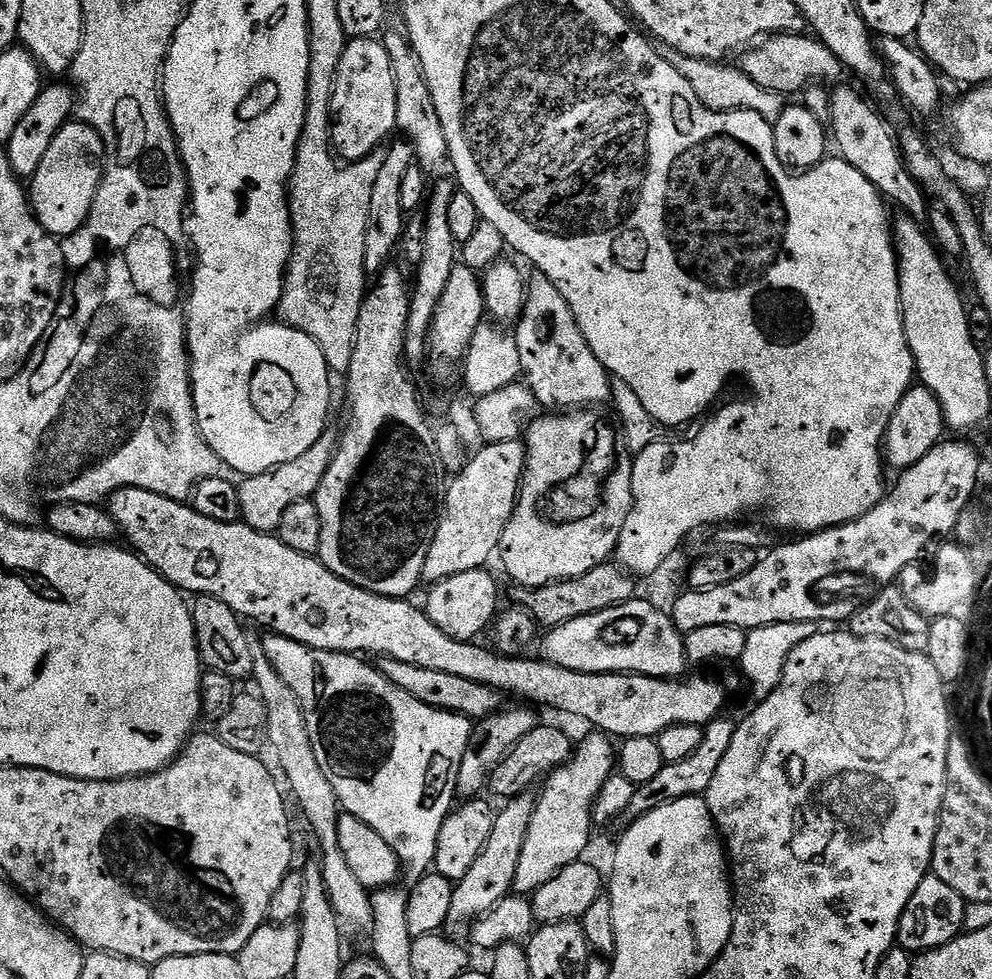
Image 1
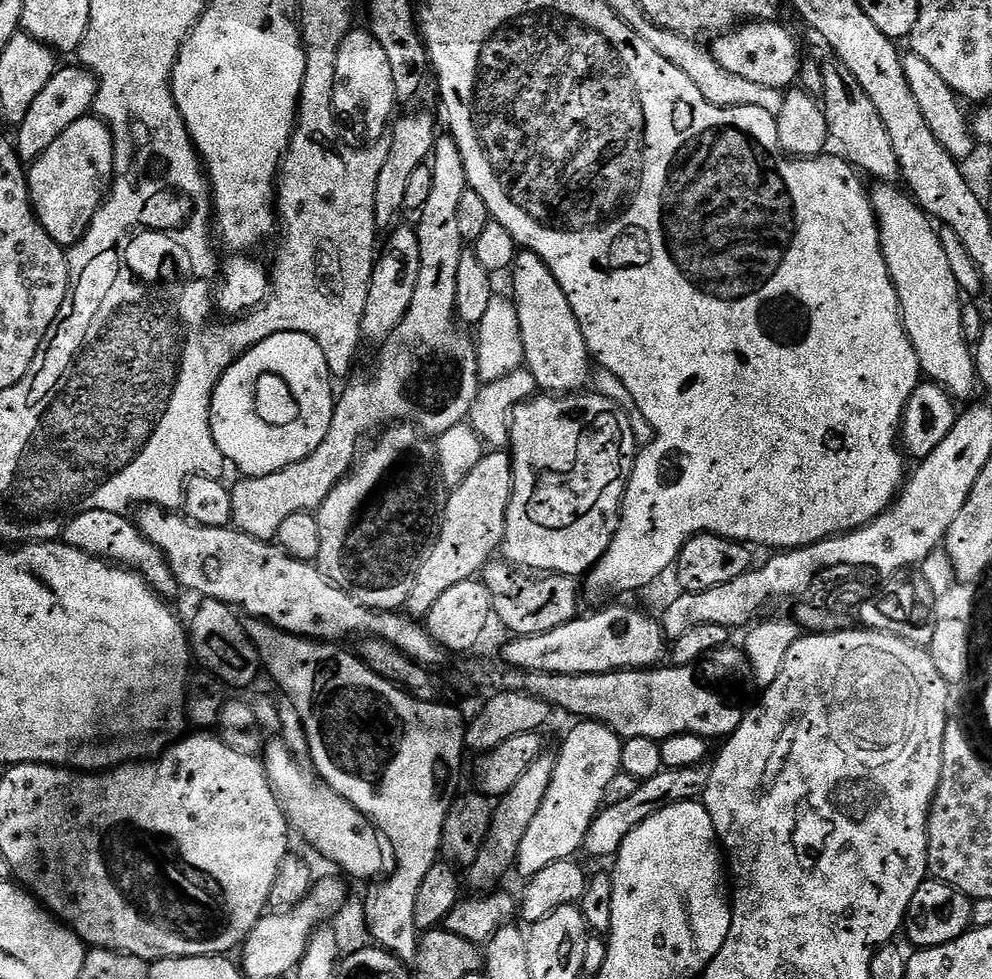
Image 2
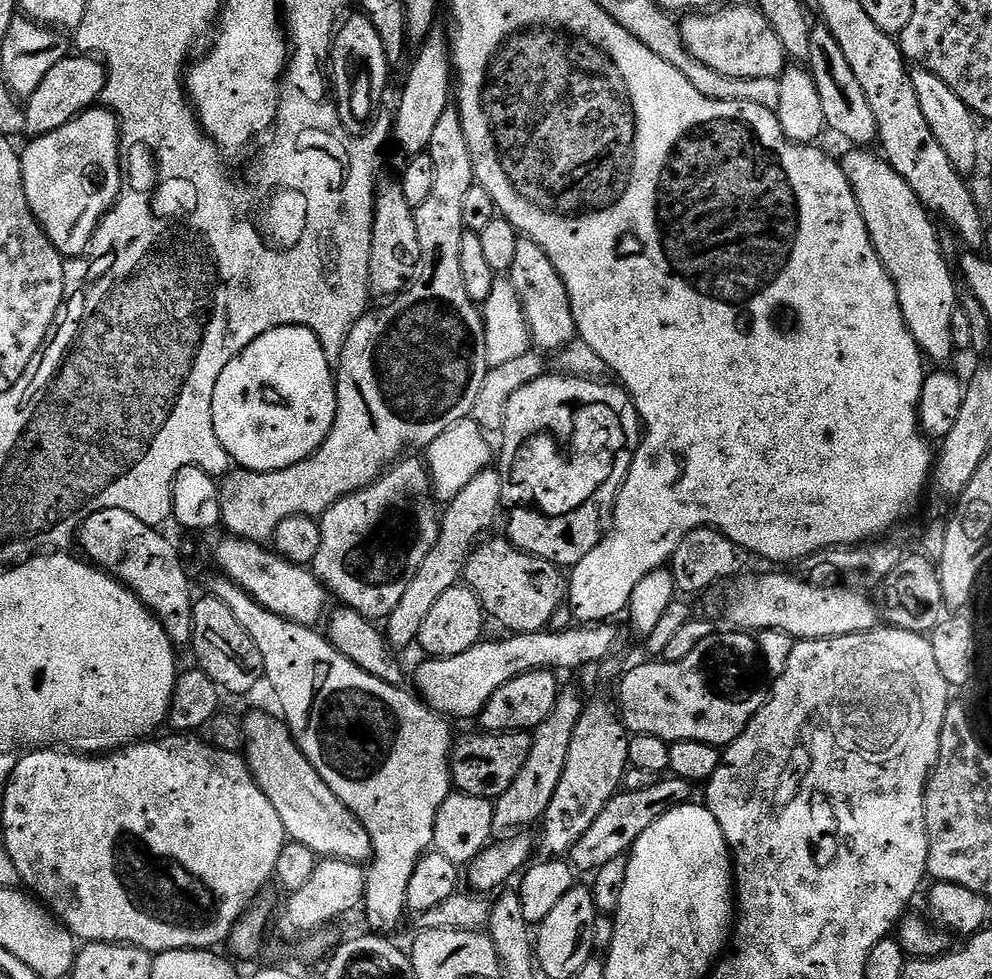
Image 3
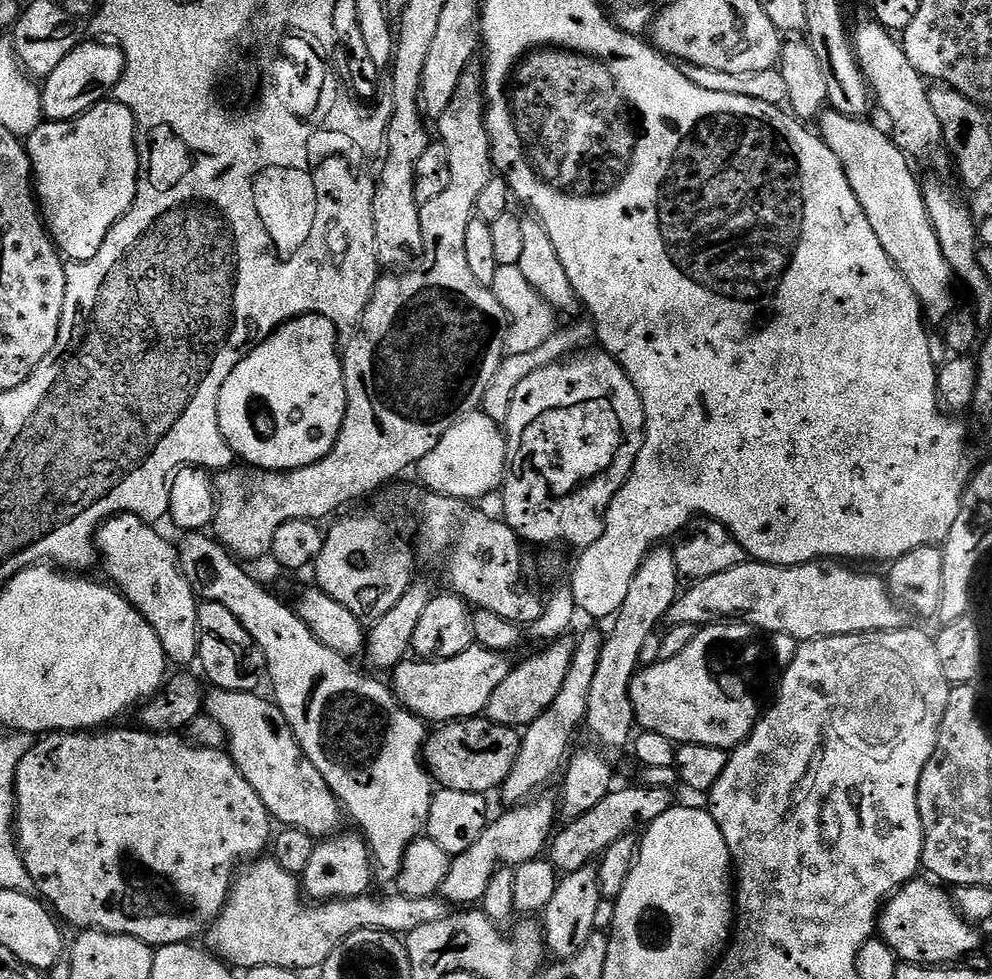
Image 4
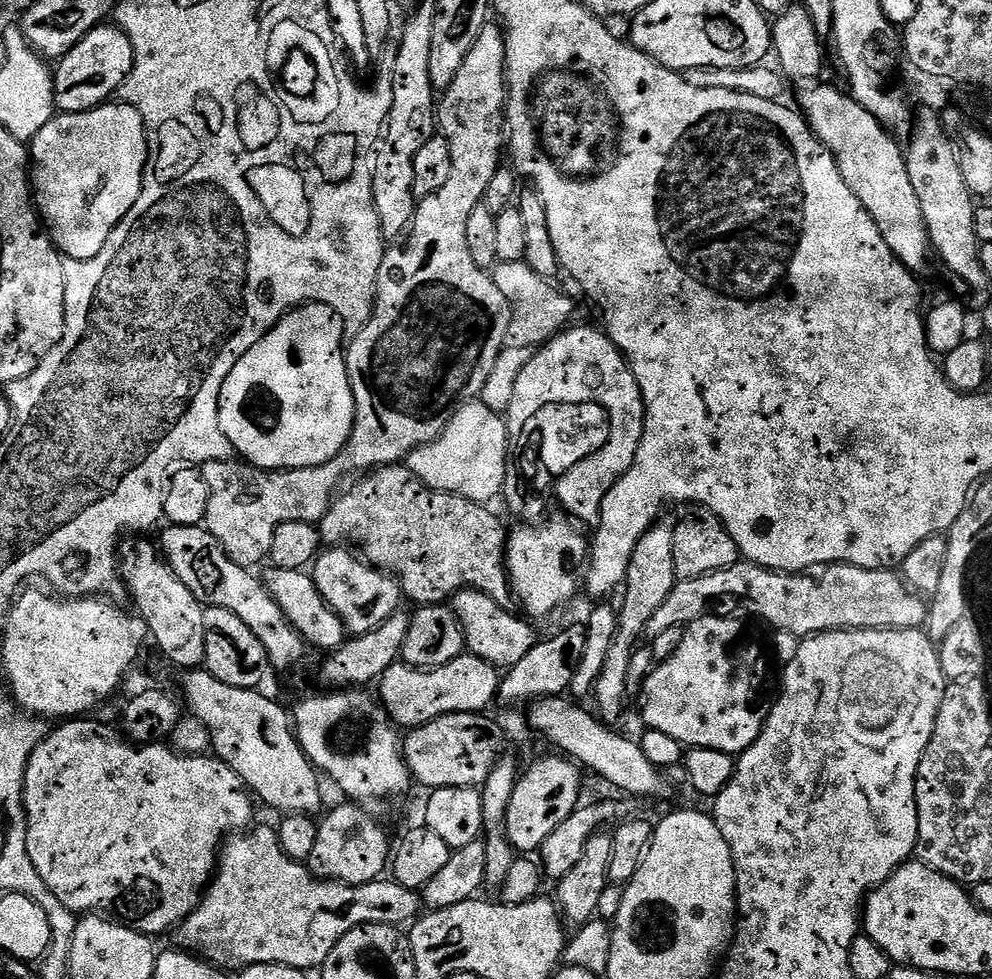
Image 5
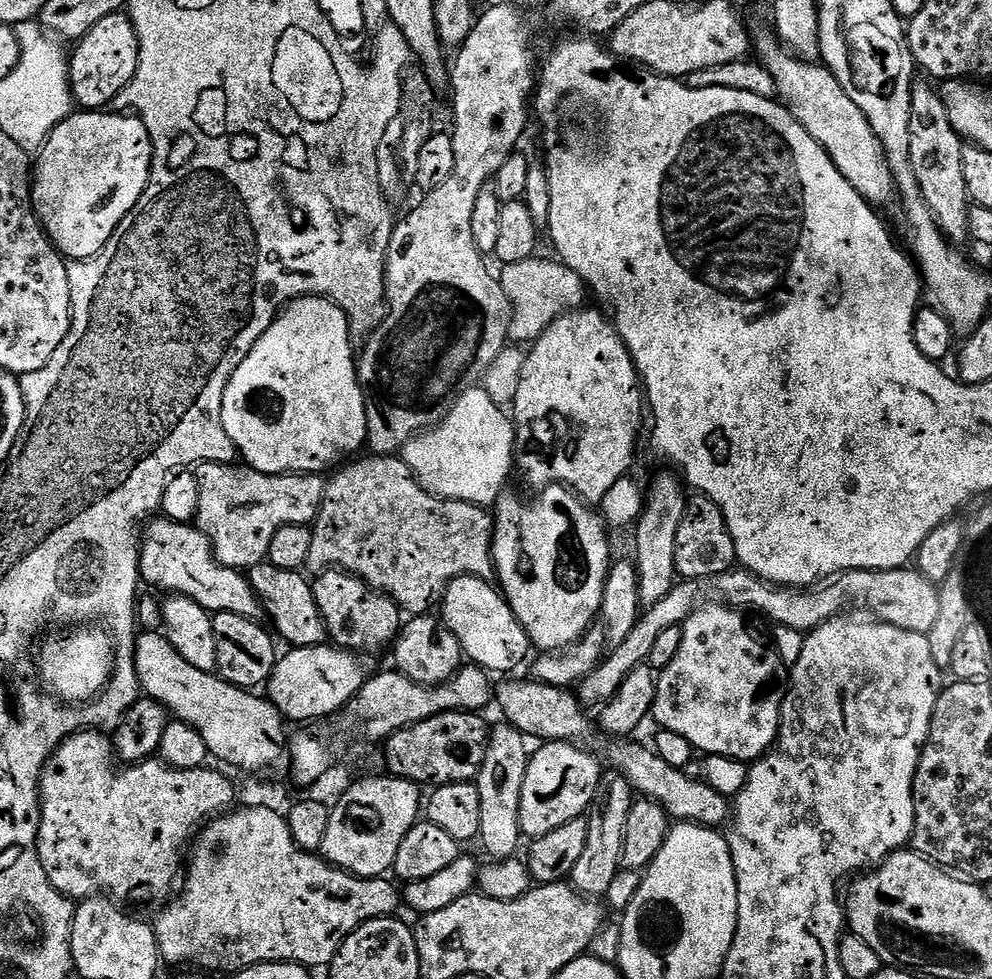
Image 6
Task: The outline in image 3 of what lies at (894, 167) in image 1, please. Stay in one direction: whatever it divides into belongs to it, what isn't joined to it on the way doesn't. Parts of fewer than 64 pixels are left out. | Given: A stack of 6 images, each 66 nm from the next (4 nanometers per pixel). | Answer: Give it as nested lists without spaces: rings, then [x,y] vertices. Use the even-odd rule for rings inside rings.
[[[827,26],[811,29],[810,56],[807,63],[818,86],[819,97],[822,98],[822,114],[825,125],[832,128],[844,140],[849,140],[852,146],[872,146],[877,143],[876,119],[874,110],[870,108],[870,98],[866,98],[866,90],[862,90],[861,83],[854,76],[842,46],[830,34]]]

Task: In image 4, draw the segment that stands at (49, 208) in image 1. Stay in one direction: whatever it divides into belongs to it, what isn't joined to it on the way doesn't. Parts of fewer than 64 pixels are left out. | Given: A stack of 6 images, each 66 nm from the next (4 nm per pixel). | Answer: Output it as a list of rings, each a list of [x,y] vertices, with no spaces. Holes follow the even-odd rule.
[[[105,98],[96,104],[88,112],[83,112],[81,116],[75,116],[73,120],[50,120],[42,122],[26,138],[28,157],[32,160],[32,178],[34,181],[34,195],[38,201],[40,215],[44,222],[44,227],[48,229],[48,234],[52,238],[53,244],[69,261],[79,262],[94,258],[98,250],[102,250],[102,242],[106,242],[106,234],[117,222],[123,218],[130,210],[130,206],[136,200],[136,184],[140,180],[140,154],[136,146],[136,119],[130,109],[119,104],[114,98]]]

